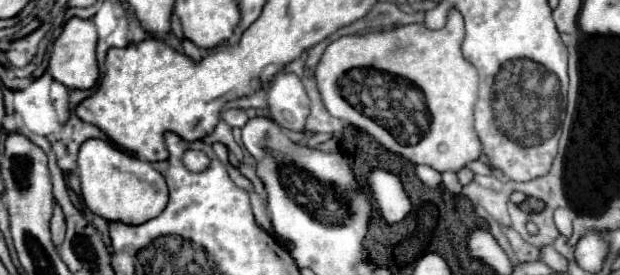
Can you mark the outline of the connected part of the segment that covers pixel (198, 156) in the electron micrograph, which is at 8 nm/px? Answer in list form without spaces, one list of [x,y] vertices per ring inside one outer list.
[[[192,150],[192,152],[186,152],[184,154],[184,164],[192,172],[202,172],[204,168],[208,168],[208,158],[202,152]]]

